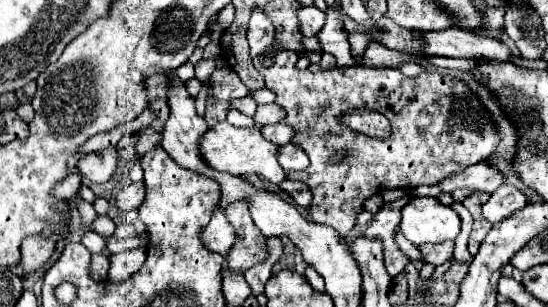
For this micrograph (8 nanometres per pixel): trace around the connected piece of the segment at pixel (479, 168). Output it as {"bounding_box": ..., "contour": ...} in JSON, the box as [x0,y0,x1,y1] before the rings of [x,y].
{"bounding_box":[438,162,502,194],"contour":[[[478,162],[474,166],[468,166],[466,170],[452,174],[438,182],[440,192],[452,192],[456,188],[470,188],[470,190],[482,190],[492,194],[502,184],[502,174],[494,170],[494,166],[486,162]]]}

